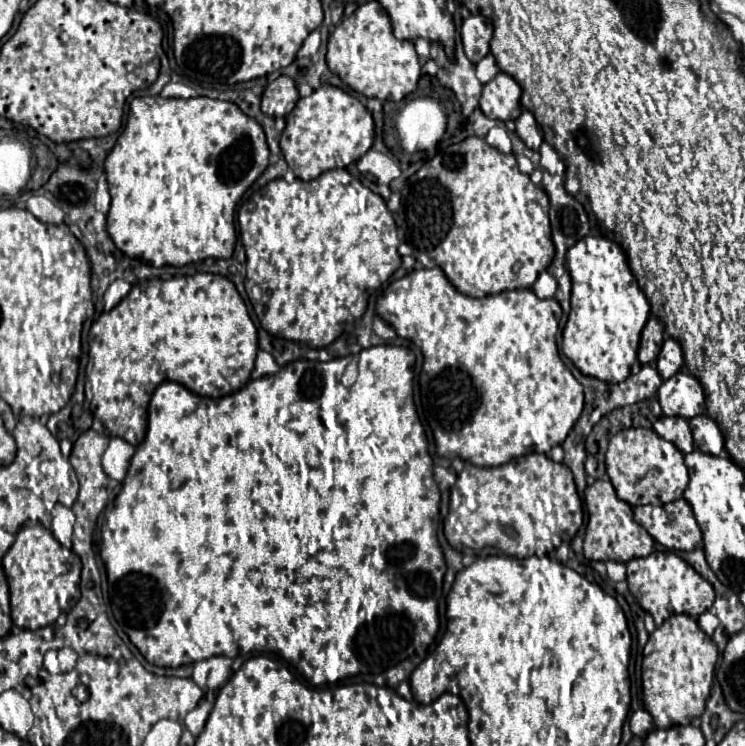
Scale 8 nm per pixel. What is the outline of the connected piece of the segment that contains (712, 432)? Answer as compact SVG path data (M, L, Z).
M701 414L701 416L691 418L689 424L693 430L697 450L701 450L705 454L713 454L713 456L719 456L723 452L725 438L723 438L721 430L717 428L715 420L709 420L707 414Z

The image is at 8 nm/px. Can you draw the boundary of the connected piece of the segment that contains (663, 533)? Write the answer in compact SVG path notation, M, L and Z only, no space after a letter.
M683 498L665 506L647 504L633 510L635 522L669 550L695 550L703 540L693 508Z

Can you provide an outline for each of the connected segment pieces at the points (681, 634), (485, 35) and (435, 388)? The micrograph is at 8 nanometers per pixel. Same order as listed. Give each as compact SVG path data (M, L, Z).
M687 614L669 616L649 636L643 658L643 704L657 728L691 724L691 718L699 718L705 712L717 658L719 650L713 640Z
M471 14L467 20L463 20L461 26L461 40L465 54L473 64L479 64L489 54L489 44L493 36L493 26L489 24L489 18L483 14Z
M421 268L421 270L413 270L411 274L407 274L401 280L393 280L383 290L383 294L377 298L377 314L387 324L391 324L401 338L409 338L411 342L415 342L423 350L425 362L423 362L423 370L421 370L421 378L419 378L421 402L423 402L423 414L433 430L439 456L445 456L445 458L459 456L461 460L467 460L475 466L501 466L501 464L505 464L513 458L519 458L523 454L531 454L531 452L547 454L553 446L563 444L565 436L569 434L573 424L579 420L581 410L583 410L583 386L575 380L575 376L569 372L569 368L563 364L563 360L559 356L557 330L559 330L559 318L563 312L561 312L561 306L557 304L555 298L541 300L535 296L535 292L531 288L509 290L509 292L501 292L501 294L493 294L493 296L485 296L485 298L471 298L471 296L461 294L447 280L447 276L441 272L441 268L431 268L431 270Z

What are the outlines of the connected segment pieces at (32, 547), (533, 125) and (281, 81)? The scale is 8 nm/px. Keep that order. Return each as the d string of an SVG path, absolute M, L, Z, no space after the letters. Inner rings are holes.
M41 524L25 526L17 532L17 538L11 550L3 558L3 570L11 590L11 618L13 624L27 630L39 630L43 626L55 624L59 614L67 606L75 606L79 592L79 574L81 574L81 560L75 552L63 548L53 534L43 528ZM67 600L67 606L61 602Z
M523 110L521 116L515 120L515 124L517 124L517 134L525 142L525 146L531 150L539 150L539 146L543 144L543 134L533 114Z
M279 76L273 80L261 98L261 110L273 118L287 116L299 100L299 90L289 76Z

